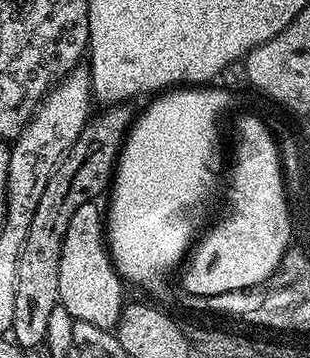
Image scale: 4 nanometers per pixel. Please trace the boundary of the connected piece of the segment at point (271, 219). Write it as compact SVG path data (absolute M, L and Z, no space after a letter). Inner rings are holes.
M244 114L236 122L236 167L232 170L232 191L228 194L228 215L195 243L184 270L184 294L218 296L235 290L249 290L268 281L280 264L292 239L291 216L281 174L280 149L271 125L256 114Z

